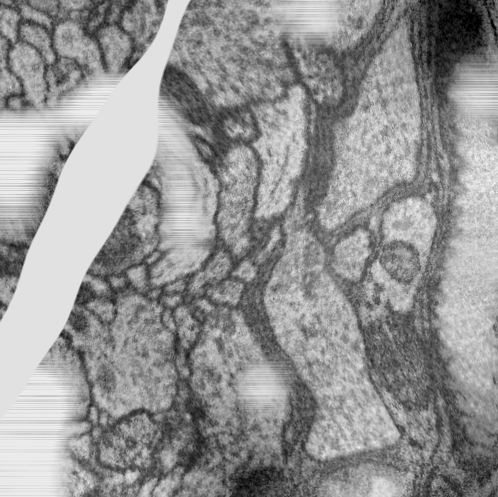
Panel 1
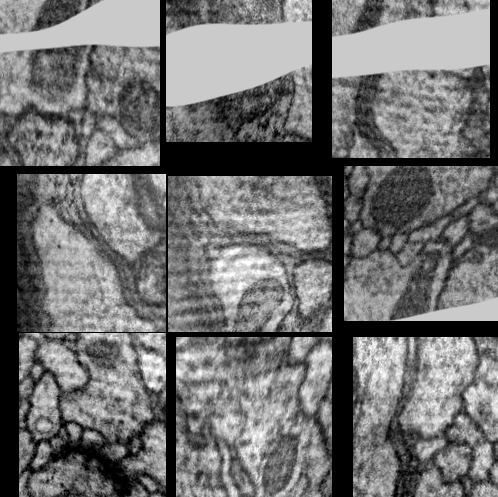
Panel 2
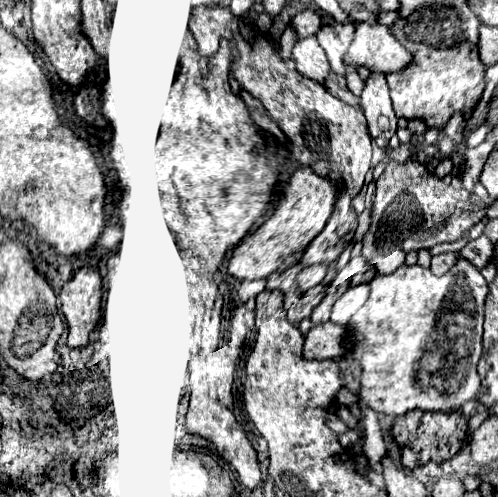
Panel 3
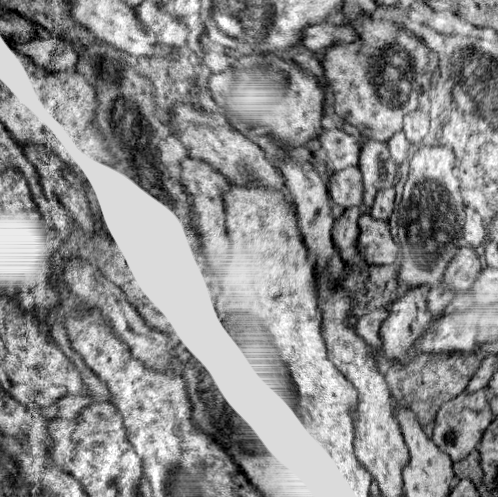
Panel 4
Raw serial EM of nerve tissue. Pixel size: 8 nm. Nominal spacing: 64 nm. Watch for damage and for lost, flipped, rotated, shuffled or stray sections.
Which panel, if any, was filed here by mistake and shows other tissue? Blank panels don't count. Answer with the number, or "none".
4

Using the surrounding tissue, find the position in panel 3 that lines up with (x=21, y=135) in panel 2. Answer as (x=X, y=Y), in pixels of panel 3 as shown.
(x=404, y=426)

